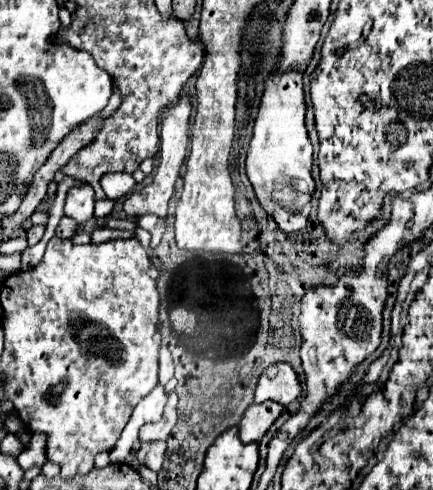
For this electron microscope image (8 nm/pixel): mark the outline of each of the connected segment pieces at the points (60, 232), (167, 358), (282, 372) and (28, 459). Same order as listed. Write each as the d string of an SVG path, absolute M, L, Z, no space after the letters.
M63 216L55 230L55 235L62 239L70 239L78 228L78 223L67 216Z
M162 348L160 350L160 372L158 372L158 380L160 380L160 384L166 384L172 376L174 376L172 354L168 352L168 348Z
M276 364L274 376L260 376L260 382L256 386L254 404L262 404L266 400L280 402L288 406L302 394L298 374L292 370L290 364Z
M40 432L32 434L30 448L22 452L22 456L18 458L18 462L20 462L20 466L24 470L28 470L32 466L44 466L44 462L46 462L46 434L40 434Z

